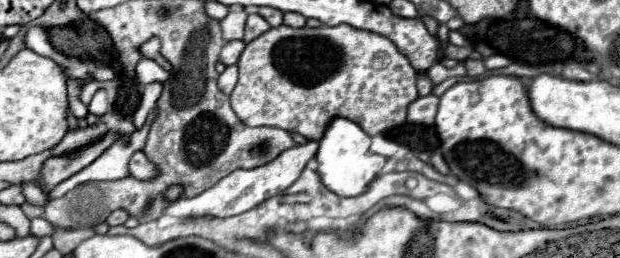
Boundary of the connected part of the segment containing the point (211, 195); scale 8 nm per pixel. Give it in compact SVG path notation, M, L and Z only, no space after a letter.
M309 141L305 145L297 145L295 149L287 149L285 153L281 153L269 165L263 165L263 167L257 167L257 169L251 169L251 171L243 171L243 169L233 171L231 175L223 177L217 185L209 187L201 195L191 197L191 199L181 199L181 201L169 205L165 209L165 215L175 215L179 219L189 219L189 217L231 217L231 215L245 213L245 211L253 209L255 205L267 201L269 197L285 191L293 181L297 181L297 177L305 169L307 161L315 157L317 149L319 149L319 143Z

